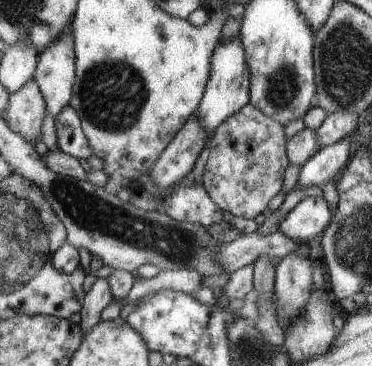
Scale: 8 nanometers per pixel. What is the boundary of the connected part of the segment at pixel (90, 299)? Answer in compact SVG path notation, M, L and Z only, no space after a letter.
M98 277L90 291L85 294L81 307L79 326L81 327L83 338L96 325L101 322L101 312L112 302L113 295L109 283L105 278Z

